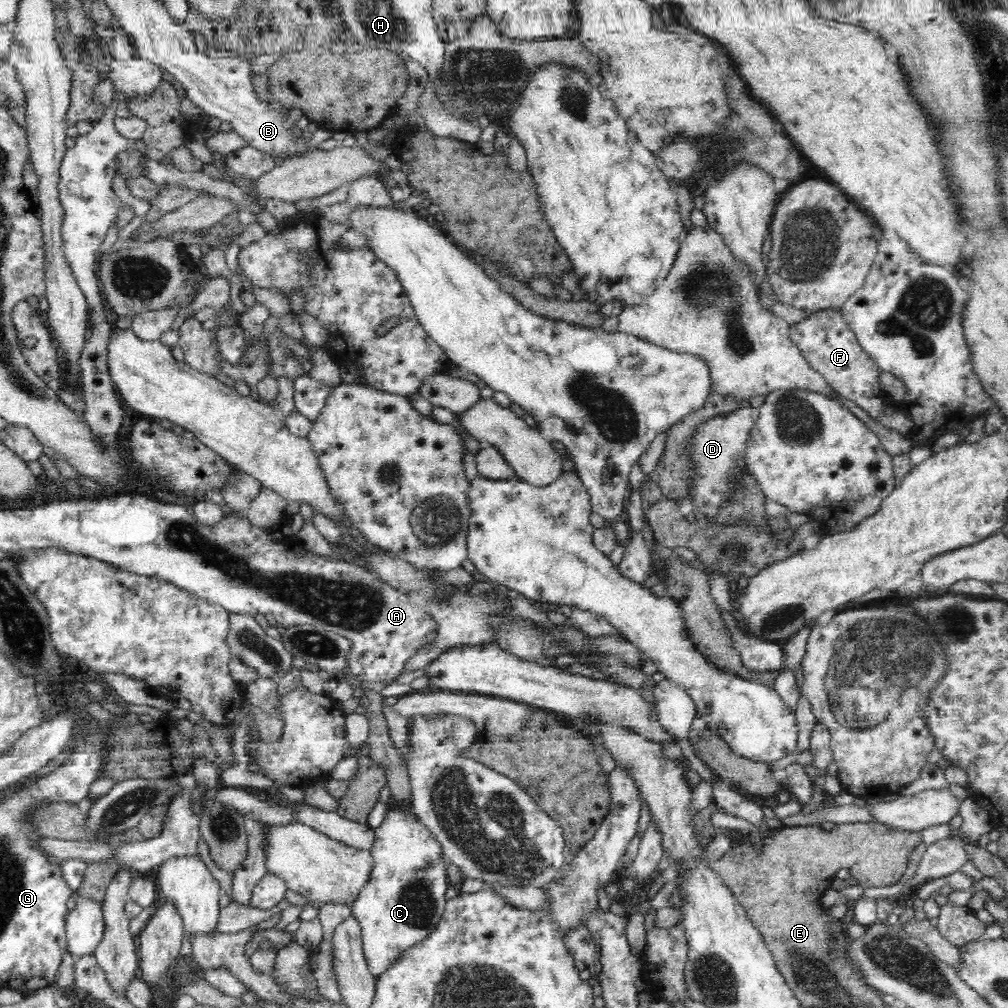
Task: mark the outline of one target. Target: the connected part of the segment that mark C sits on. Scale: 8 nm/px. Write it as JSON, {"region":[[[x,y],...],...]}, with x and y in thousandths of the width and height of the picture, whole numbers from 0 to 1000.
{"region":[[[387,799],[379,817],[371,824],[373,835],[367,843],[371,850],[371,863],[365,877],[359,881],[357,889],[349,897],[348,904],[358,921],[360,944],[365,961],[375,973],[403,944],[422,935],[437,915],[443,894],[440,888],[445,881],[445,869],[444,855],[439,851],[438,839],[407,803]]]}

